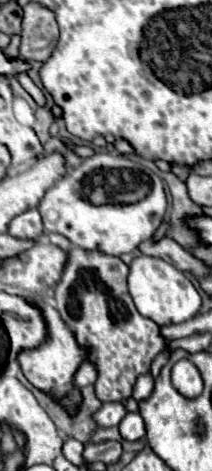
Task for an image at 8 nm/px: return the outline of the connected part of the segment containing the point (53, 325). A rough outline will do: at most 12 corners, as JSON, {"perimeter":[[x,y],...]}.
{"perimeter":[[32,300],[48,340],[18,356],[26,380],[70,416],[82,404],[74,374],[86,350],[52,306]]}

